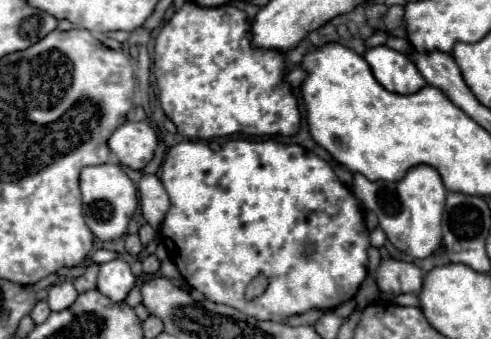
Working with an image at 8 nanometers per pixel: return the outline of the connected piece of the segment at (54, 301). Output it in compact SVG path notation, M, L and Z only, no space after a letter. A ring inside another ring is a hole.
M60 282L48 288L48 304L50 310L58 312L58 310L66 310L68 306L72 306L72 302L78 298L78 292L74 288L72 282Z

